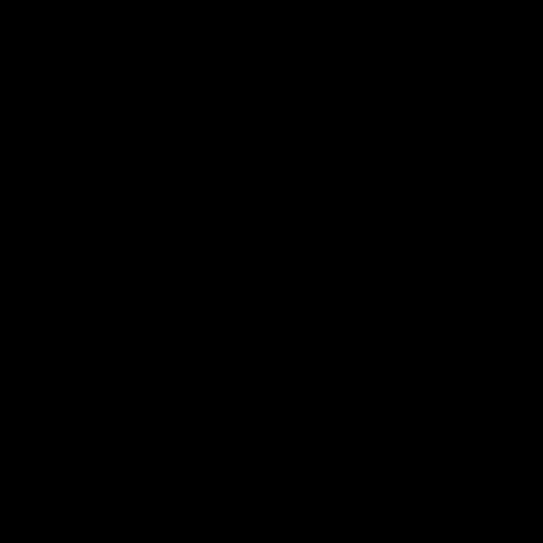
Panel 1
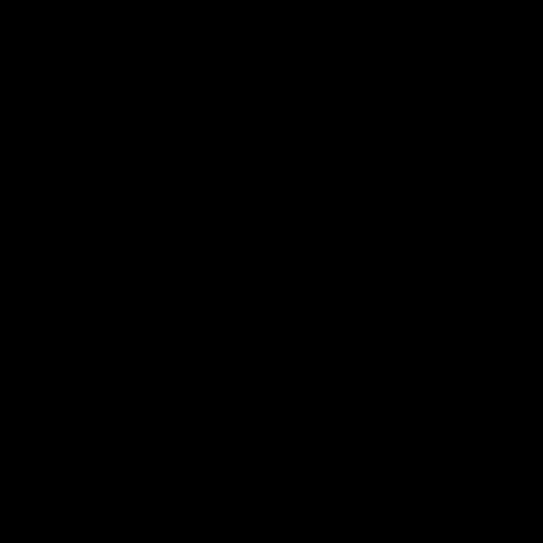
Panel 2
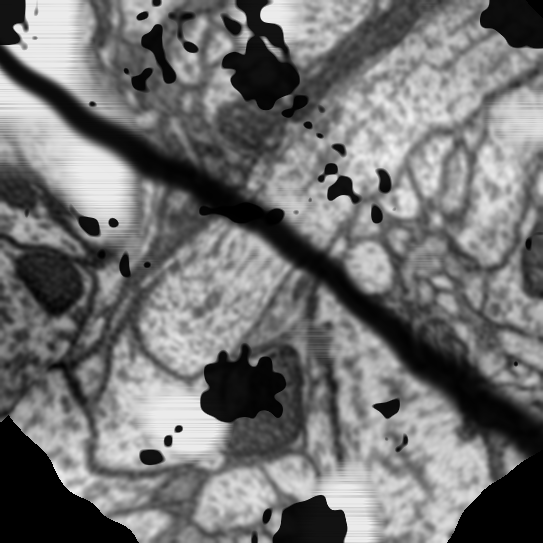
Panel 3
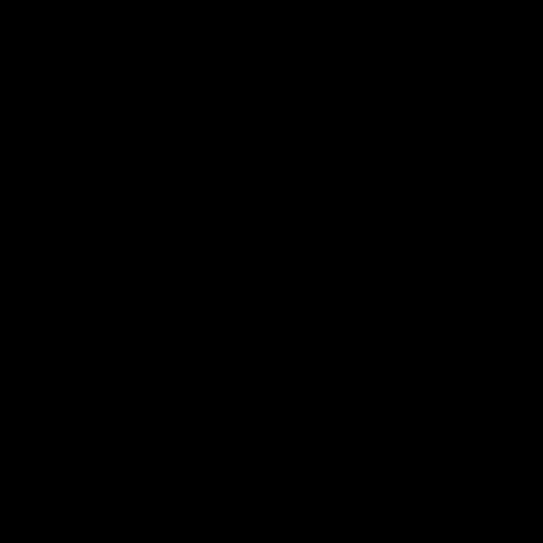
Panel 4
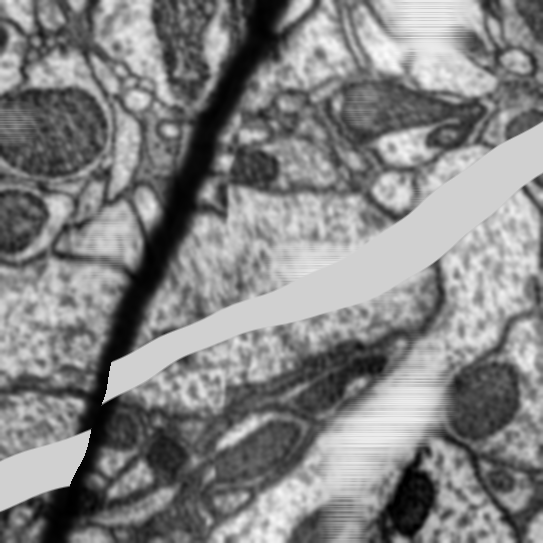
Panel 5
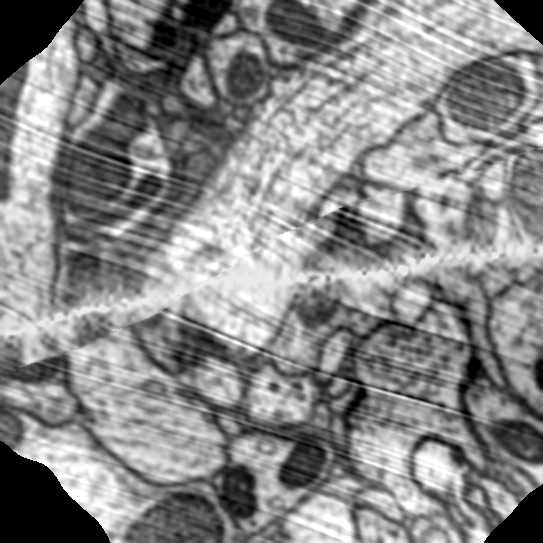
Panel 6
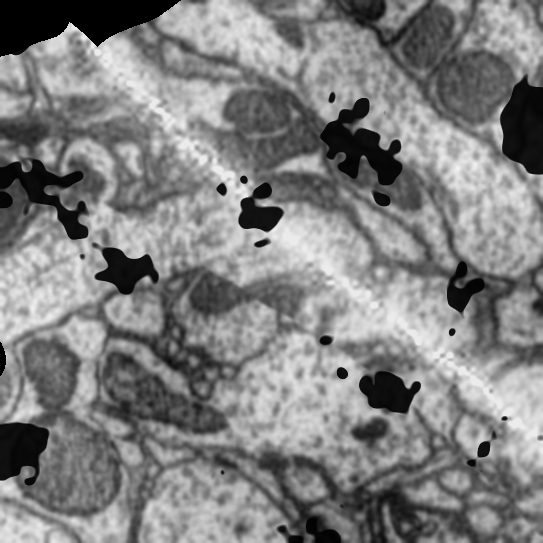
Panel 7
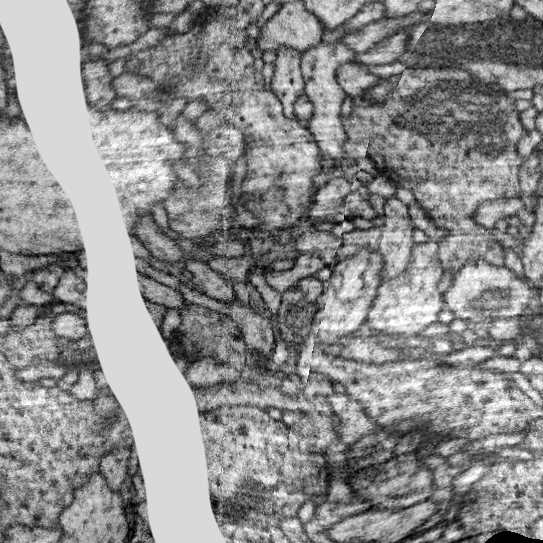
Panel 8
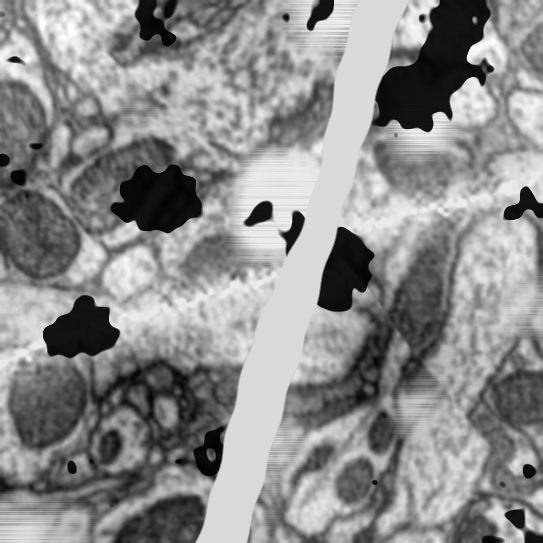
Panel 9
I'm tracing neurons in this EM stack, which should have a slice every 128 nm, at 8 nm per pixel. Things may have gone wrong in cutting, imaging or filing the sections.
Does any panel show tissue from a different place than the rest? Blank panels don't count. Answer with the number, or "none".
8

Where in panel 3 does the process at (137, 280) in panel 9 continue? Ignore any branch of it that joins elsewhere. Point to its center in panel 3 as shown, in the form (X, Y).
(366, 271)

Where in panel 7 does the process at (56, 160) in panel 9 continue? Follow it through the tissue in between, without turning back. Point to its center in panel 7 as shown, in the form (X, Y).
(130, 449)

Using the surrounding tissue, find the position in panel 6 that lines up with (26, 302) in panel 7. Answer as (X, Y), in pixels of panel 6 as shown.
(384, 98)

